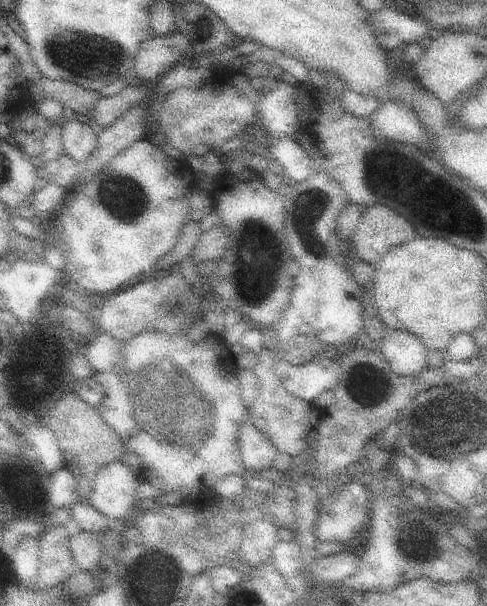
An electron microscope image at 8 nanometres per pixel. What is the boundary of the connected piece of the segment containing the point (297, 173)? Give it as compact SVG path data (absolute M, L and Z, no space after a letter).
M293 138L271 142L269 152L265 156L283 168L283 176L287 182L301 182L303 178L311 176L313 172L309 156L297 146Z

